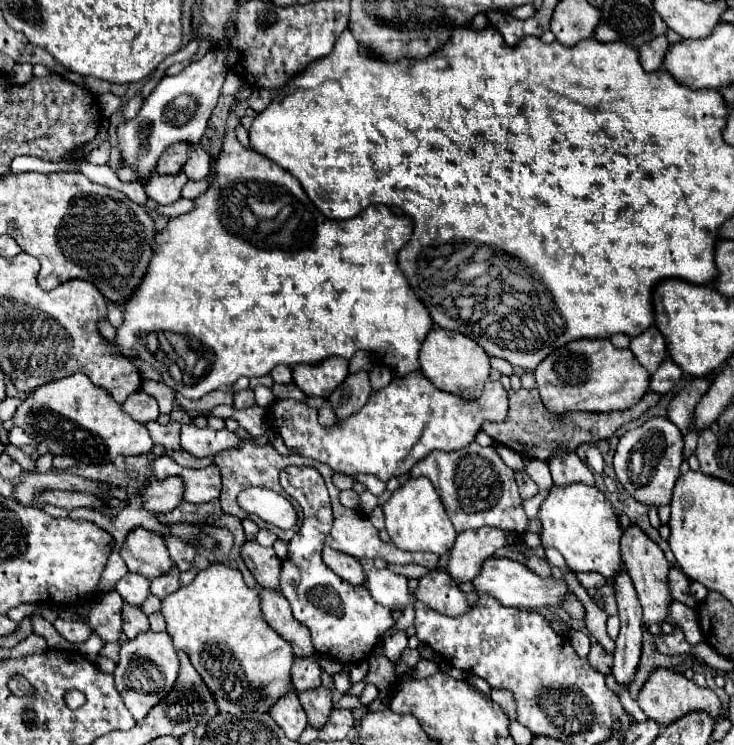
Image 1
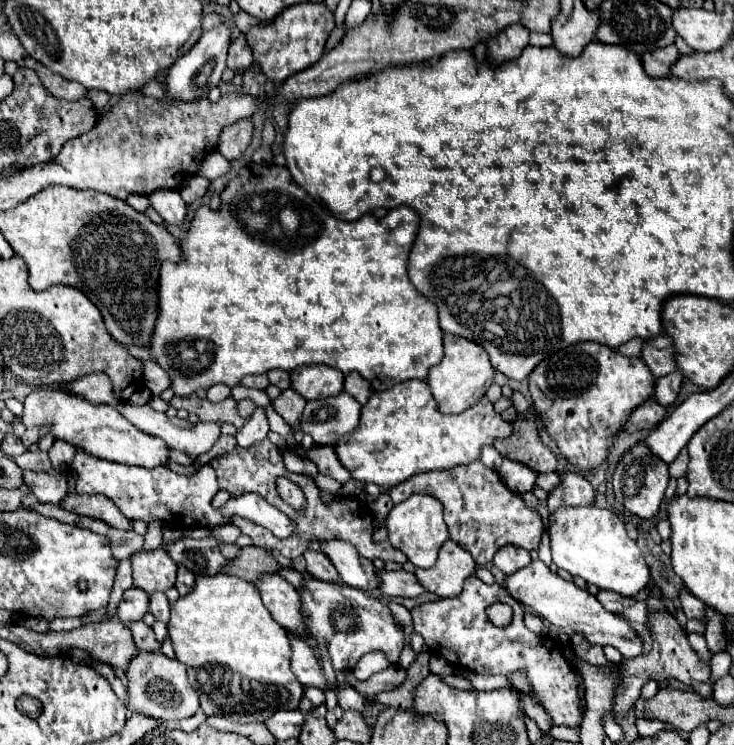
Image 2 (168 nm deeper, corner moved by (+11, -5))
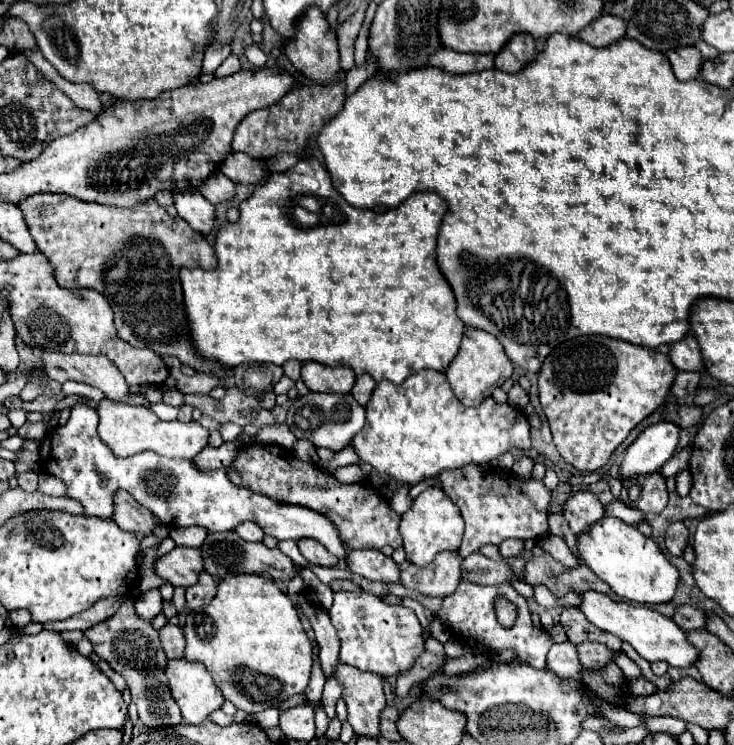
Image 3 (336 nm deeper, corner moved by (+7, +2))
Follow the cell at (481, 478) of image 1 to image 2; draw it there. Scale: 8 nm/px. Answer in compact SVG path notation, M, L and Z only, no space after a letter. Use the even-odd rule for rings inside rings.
M481 461L455 467L451 471L429 471L407 479L405 483L391 489L393 503L405 501L413 493L427 493L439 499L445 507L445 523L455 543L473 553L477 565L491 563L497 549L505 545L523 547L533 551L539 547L543 535L543 521L537 511L531 511L519 493L507 489L497 471L485 467Z

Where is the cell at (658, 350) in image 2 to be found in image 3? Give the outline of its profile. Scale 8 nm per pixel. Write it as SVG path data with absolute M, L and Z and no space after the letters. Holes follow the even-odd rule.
M687 334L685 338L669 344L669 360L677 370L701 370L703 360L699 354L699 346L693 334Z

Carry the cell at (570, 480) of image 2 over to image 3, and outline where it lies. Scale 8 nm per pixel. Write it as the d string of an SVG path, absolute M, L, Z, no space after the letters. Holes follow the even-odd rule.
M579 490L571 494L561 508L563 508L563 516L569 522L569 528L575 534L583 532L599 516L605 516L605 506L601 504L599 496L589 490Z

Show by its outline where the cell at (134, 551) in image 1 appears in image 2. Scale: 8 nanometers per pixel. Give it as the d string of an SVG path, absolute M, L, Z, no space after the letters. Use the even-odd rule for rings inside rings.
M165 549L139 551L131 557L133 561L133 587L143 589L145 593L167 591L175 585L177 563L165 555Z

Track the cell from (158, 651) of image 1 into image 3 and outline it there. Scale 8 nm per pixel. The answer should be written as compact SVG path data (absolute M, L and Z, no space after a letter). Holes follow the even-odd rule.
M185 658L169 660L165 676L169 680L171 696L181 710L183 722L187 724L201 724L223 704L221 692L215 688L201 662L189 662Z

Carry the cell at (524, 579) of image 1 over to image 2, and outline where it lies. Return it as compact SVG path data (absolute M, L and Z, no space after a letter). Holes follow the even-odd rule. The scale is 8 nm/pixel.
M531 561L525 569L509 575L505 581L505 589L525 607L535 611L539 617L547 619L555 627L569 629L581 633L589 643L595 645L611 645L623 653L623 657L639 657L643 653L643 639L639 633L621 617L607 611L595 595L587 589L581 589L573 581L563 579L561 575L553 575L543 561Z

